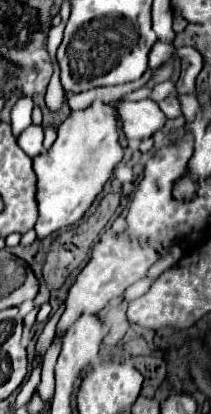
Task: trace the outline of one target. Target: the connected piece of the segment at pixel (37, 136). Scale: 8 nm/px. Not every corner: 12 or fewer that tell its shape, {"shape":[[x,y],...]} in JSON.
{"shape":[[29,125],[17,143],[29,157],[43,149],[43,127]]}

